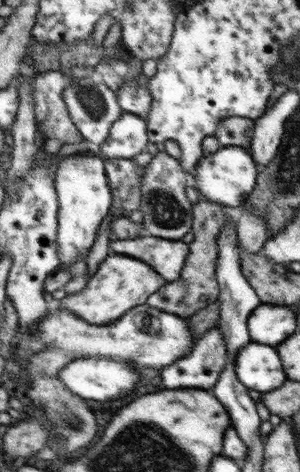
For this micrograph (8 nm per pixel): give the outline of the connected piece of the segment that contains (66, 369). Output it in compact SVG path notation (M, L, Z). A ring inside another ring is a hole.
M89 358L73 359L60 370L58 379L70 389L75 395L82 396L83 399L95 399L95 401L107 401L111 397L125 395L135 389L137 381L141 379L141 374L137 370L129 367L129 363L119 363L111 358Z

